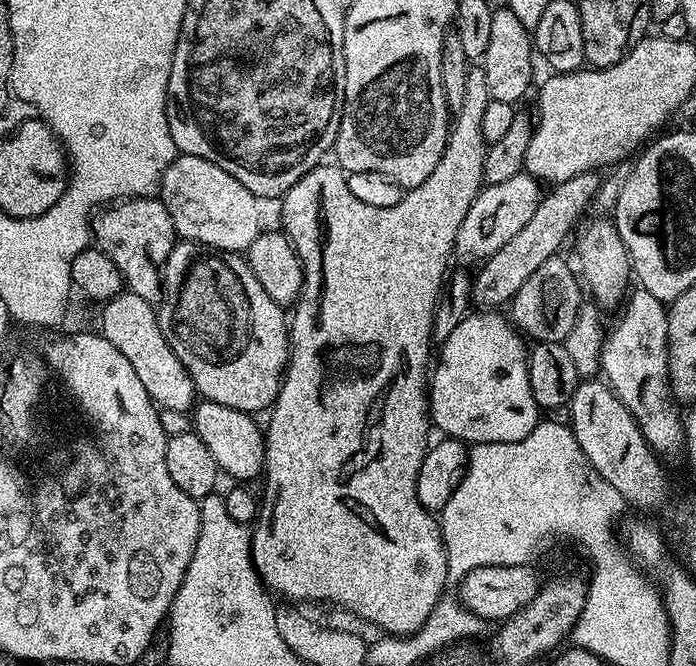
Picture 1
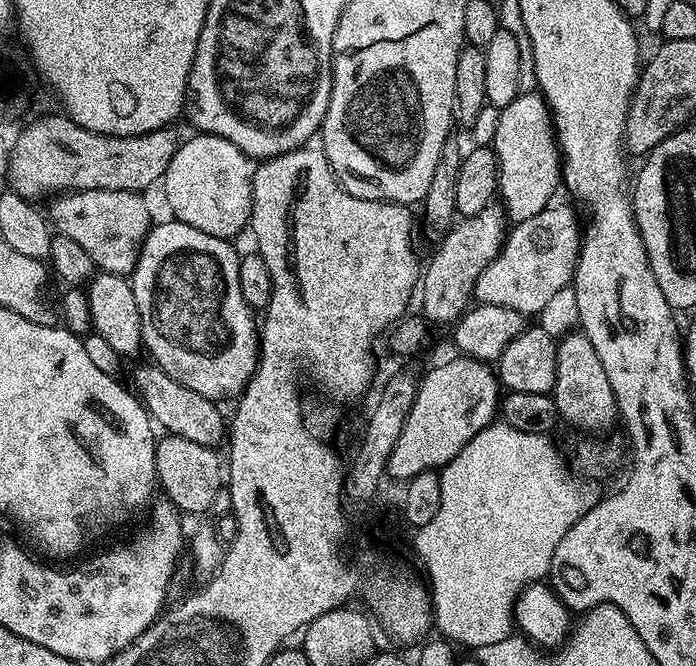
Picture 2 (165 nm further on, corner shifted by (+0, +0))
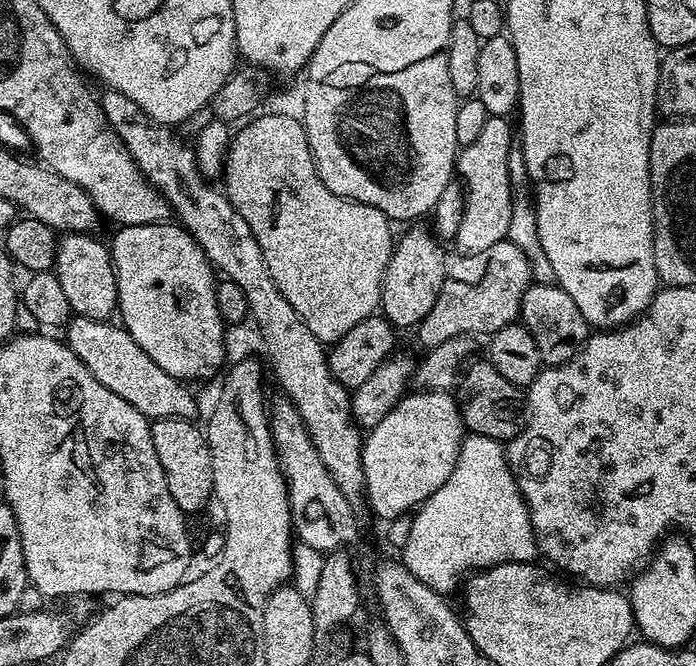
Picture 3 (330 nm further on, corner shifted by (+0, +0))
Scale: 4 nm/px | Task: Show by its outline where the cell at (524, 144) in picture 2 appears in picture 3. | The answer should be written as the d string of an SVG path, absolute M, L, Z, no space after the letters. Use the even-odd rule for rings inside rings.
M489 116L488 121L486 122L486 126L482 126L481 133L478 134L478 138L475 142L470 142L469 144L463 145L459 149L457 158L456 158L456 172L458 173L459 183L462 185L464 189L464 213L462 214L462 226L458 226L458 234L456 235L456 239L454 241L455 247L458 246L461 249L459 250L464 254L471 254L473 252L478 252L482 250L487 250L490 246L498 243L500 240L505 239L507 237L508 231L510 230L510 212L511 212L511 184L510 184L510 169L507 166L507 159L510 155L510 148L512 144L512 139L514 137L514 128L510 125L509 117L506 116Z

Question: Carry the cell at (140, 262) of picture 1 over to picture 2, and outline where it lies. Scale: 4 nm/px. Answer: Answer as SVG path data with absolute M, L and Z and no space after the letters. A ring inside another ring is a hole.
M122 190L65 192L49 203L53 204L46 208L46 216L59 235L74 238L74 242L78 242L78 246L90 254L93 265L99 271L128 278L136 269L144 240L154 223L144 199L141 193Z

